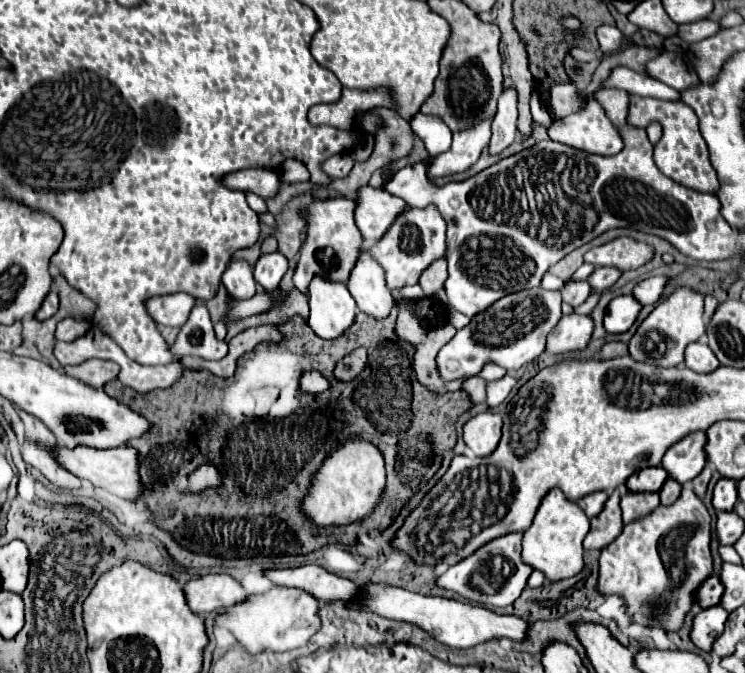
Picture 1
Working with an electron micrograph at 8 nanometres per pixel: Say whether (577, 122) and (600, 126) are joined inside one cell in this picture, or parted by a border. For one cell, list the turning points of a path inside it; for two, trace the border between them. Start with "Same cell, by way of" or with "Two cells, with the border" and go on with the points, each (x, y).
Same cell, by way of (583, 135)

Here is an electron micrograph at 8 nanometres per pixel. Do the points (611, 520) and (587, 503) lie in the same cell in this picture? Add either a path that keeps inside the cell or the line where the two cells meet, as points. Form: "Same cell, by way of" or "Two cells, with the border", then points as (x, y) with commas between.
Two cells, with the border (591, 518), (598, 516), (599, 512), (602, 512), (602, 509), (604, 508), (604, 505), (606, 504), (606, 501), (608, 500), (610, 493)

